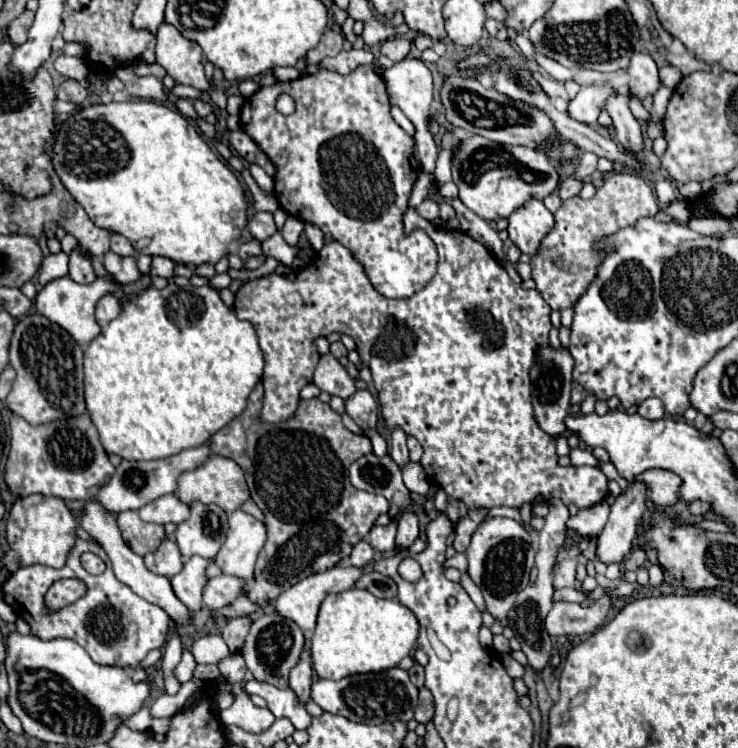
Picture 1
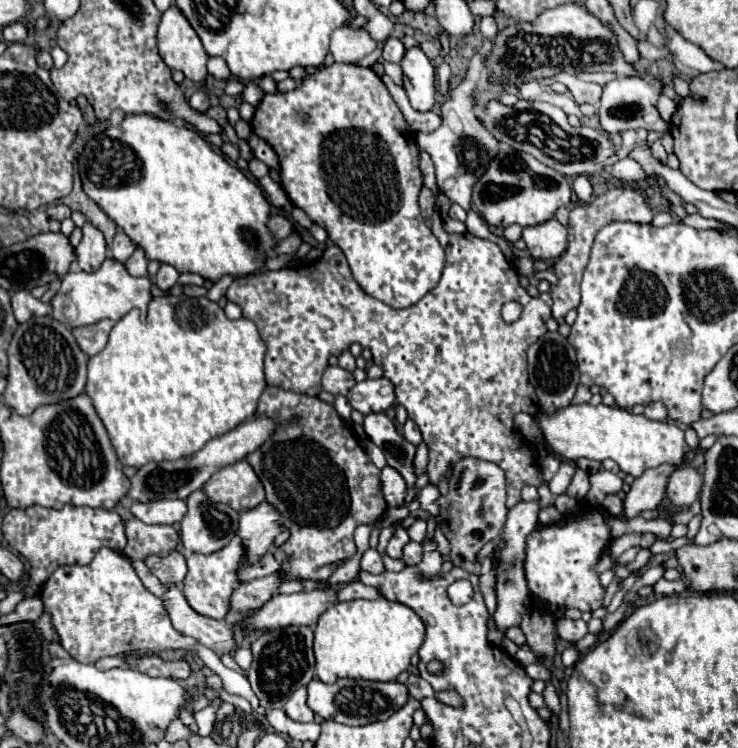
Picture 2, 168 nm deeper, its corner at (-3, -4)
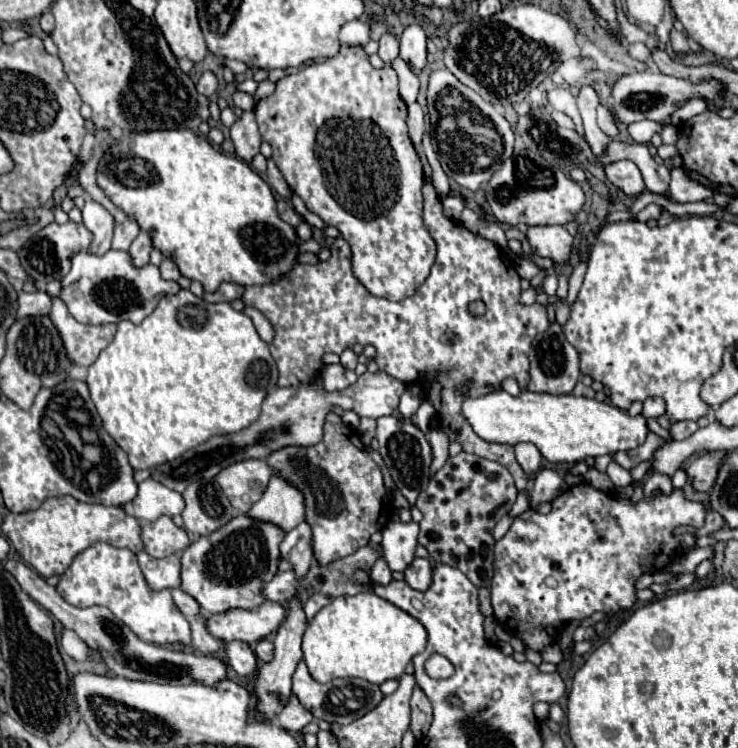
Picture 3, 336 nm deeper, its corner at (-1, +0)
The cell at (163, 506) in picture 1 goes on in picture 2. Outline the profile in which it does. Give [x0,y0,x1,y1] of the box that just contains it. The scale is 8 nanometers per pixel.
[130,500,186,524]

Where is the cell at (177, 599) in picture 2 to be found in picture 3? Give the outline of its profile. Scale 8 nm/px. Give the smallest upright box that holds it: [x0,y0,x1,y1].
[222,640,258,676]

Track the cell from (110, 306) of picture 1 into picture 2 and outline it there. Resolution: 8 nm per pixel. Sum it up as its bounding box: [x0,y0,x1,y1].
[72,322,112,356]

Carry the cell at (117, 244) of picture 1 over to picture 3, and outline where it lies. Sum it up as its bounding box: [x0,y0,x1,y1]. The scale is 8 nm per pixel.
[112,218,140,250]

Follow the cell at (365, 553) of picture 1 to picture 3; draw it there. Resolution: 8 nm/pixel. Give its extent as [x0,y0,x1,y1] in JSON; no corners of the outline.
[370,556,392,584]

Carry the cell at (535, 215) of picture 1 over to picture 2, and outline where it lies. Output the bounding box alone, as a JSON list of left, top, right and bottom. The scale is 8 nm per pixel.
[522,218,568,260]

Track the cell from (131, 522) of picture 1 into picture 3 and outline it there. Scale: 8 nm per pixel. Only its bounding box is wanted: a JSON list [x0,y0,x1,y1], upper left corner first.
[140,516,190,558]

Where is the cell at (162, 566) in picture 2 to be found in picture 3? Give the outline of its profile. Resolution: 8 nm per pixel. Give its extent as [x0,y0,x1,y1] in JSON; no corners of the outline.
[138,550,180,590]

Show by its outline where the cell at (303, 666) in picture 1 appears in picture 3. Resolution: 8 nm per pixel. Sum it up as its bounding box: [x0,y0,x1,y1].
[278,694,314,732]

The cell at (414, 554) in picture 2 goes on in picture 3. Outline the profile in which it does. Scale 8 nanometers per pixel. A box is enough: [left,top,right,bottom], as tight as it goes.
[404,558,432,590]

